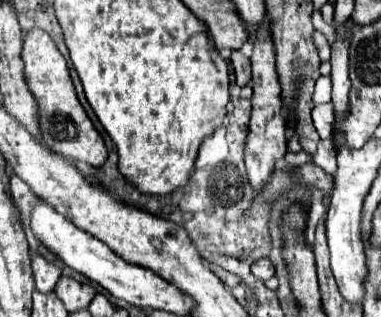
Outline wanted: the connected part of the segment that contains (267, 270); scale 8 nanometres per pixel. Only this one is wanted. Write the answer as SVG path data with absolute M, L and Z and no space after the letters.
M260 259L260 261L256 261L256 263L252 265L252 273L254 273L258 279L268 281L270 277L274 277L276 269L274 269L274 265L272 265L270 259Z

